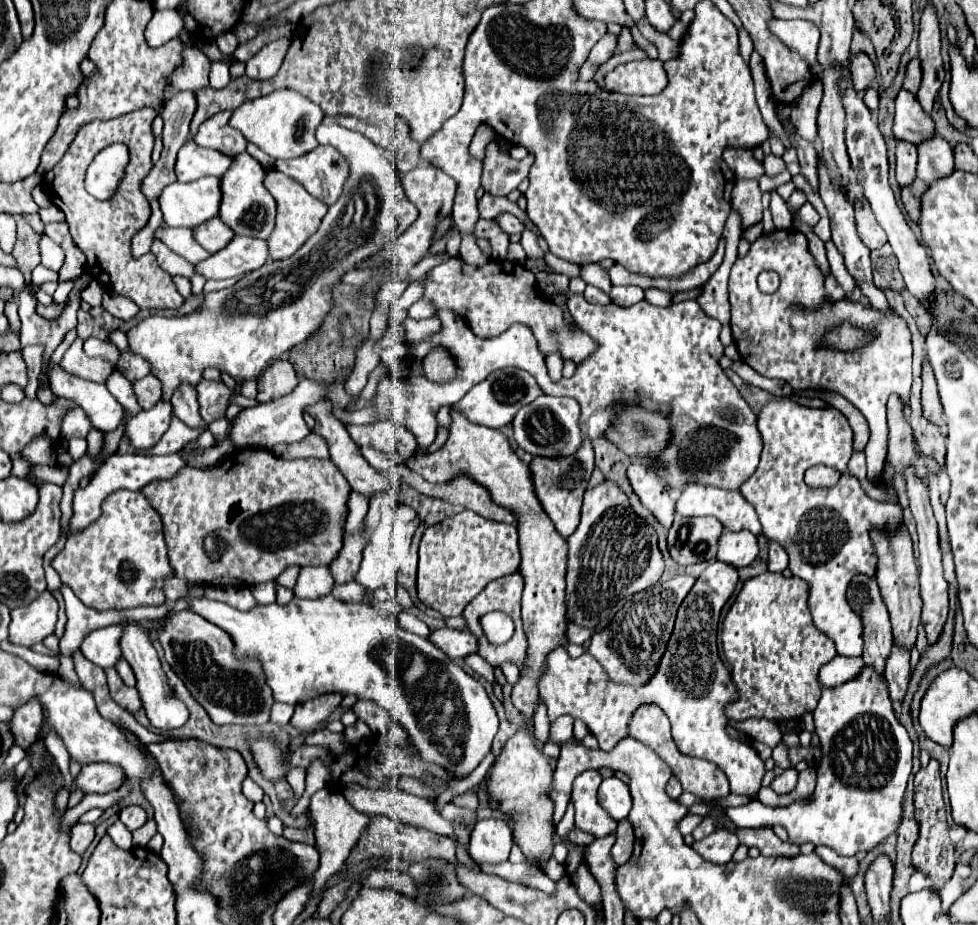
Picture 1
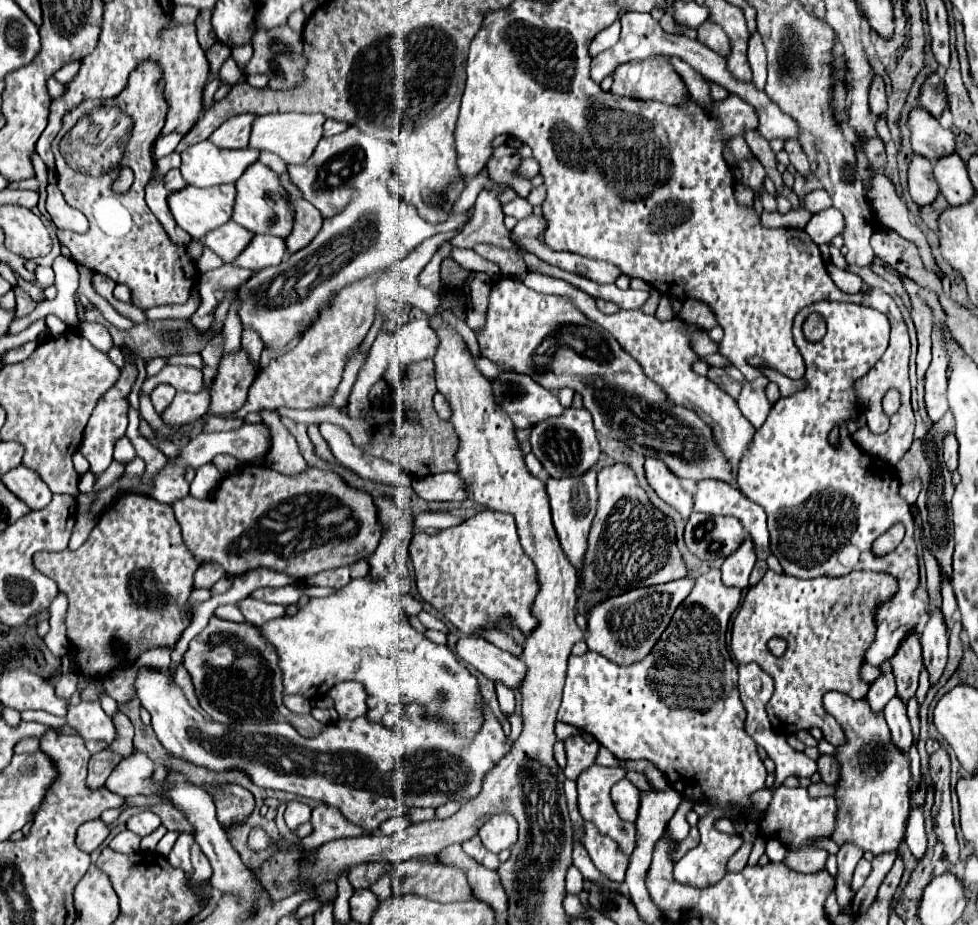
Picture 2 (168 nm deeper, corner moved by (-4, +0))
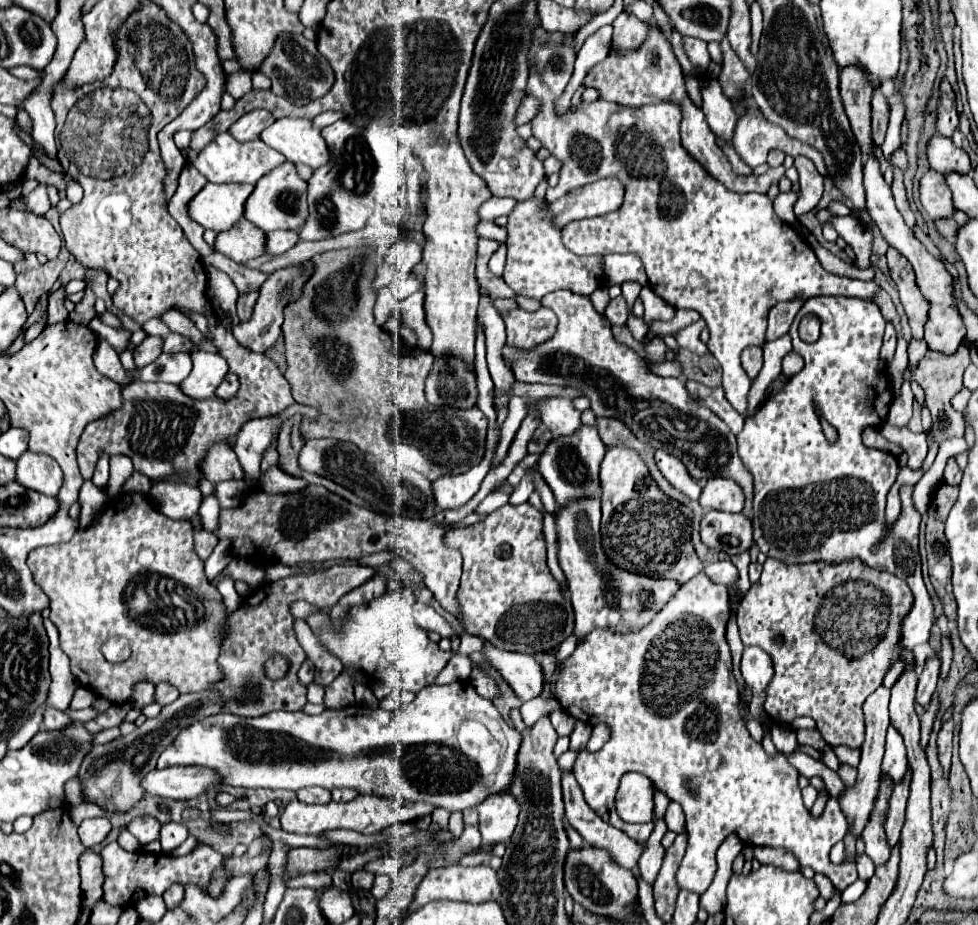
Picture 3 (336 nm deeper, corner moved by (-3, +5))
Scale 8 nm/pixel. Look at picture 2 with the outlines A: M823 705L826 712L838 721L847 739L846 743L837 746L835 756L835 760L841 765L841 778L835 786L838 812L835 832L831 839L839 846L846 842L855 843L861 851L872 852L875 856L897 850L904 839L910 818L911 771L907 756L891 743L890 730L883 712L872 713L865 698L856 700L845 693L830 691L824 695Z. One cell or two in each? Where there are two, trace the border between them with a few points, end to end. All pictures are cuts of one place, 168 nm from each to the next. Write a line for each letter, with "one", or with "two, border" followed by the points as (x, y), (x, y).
A: one

